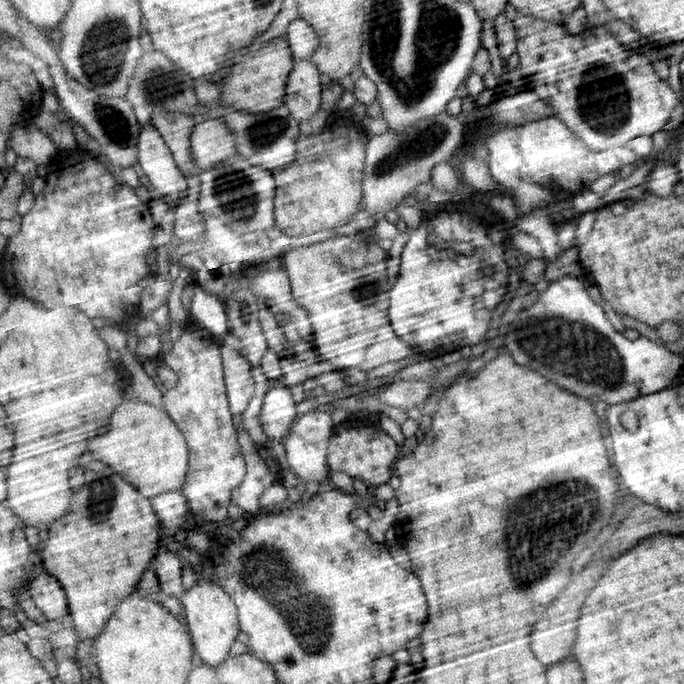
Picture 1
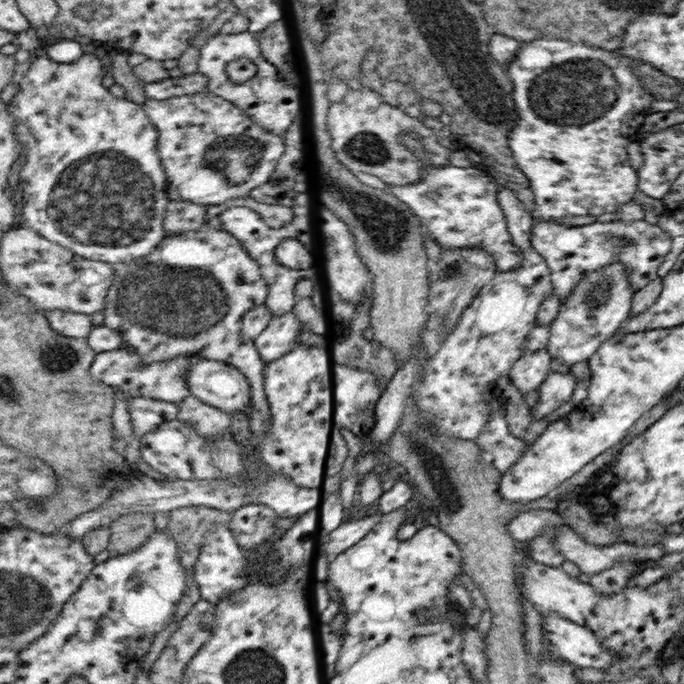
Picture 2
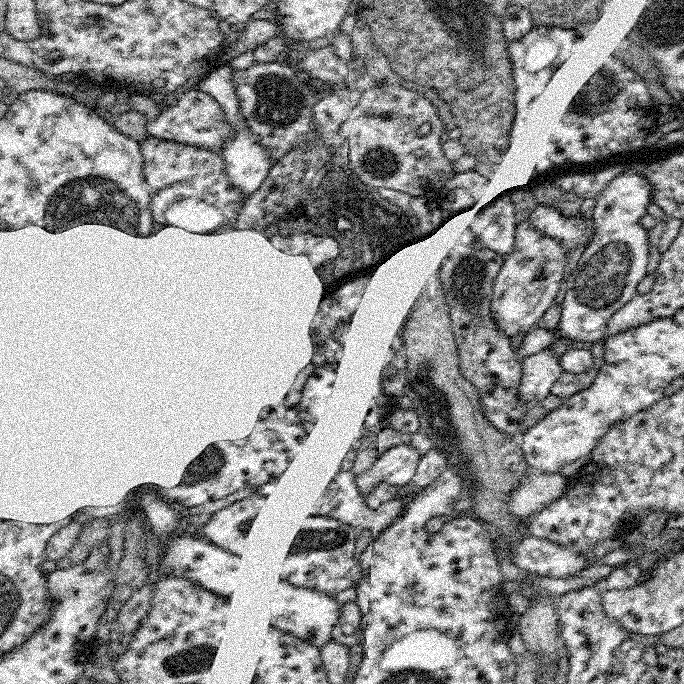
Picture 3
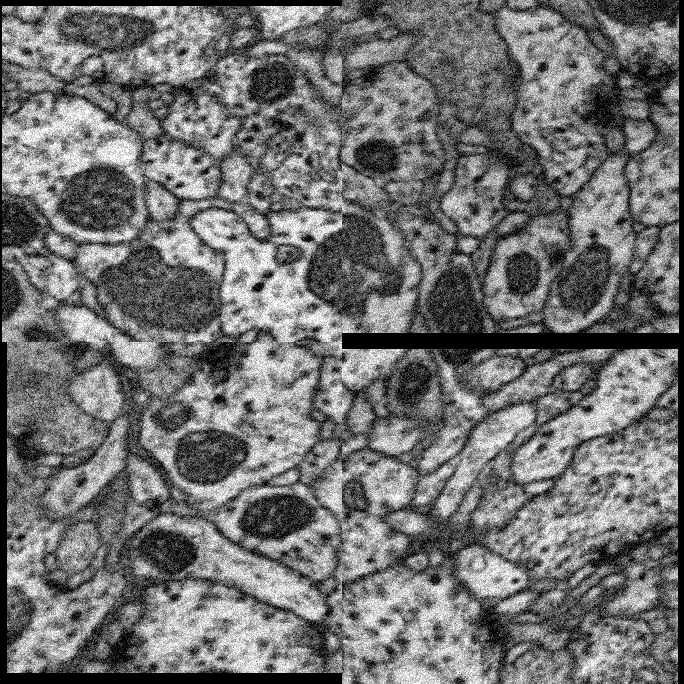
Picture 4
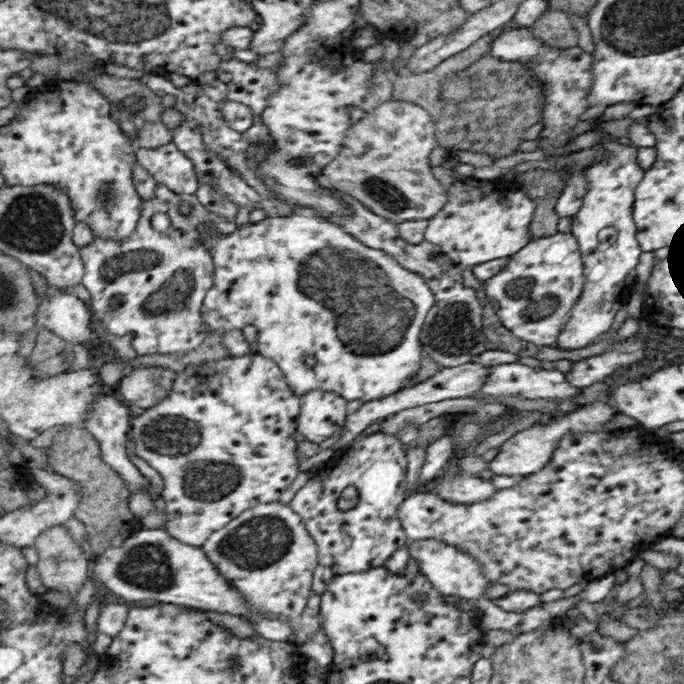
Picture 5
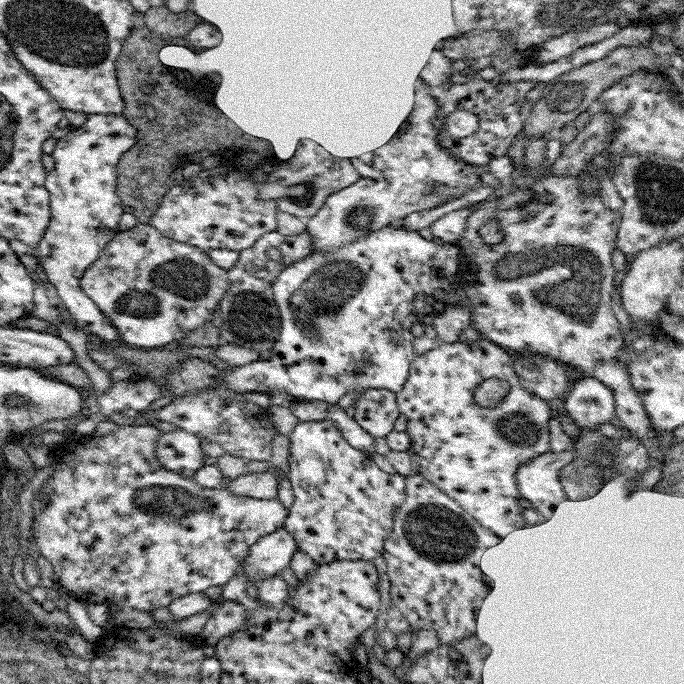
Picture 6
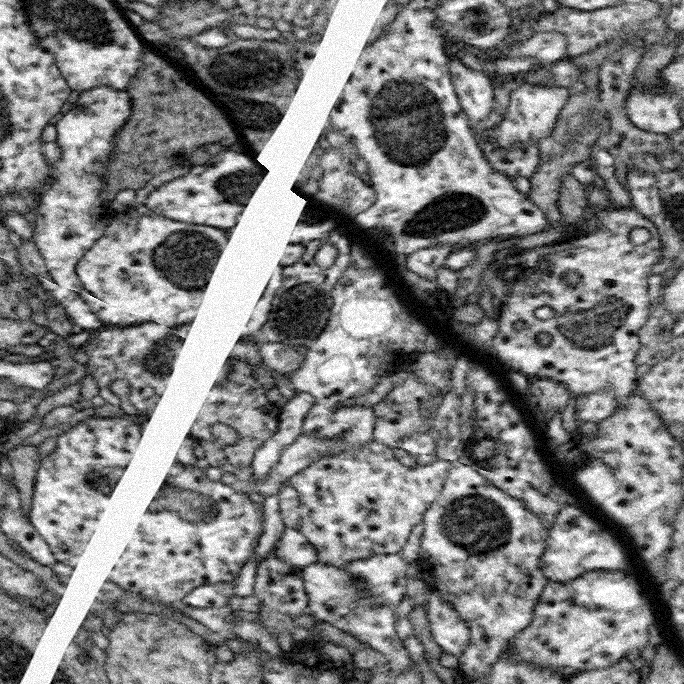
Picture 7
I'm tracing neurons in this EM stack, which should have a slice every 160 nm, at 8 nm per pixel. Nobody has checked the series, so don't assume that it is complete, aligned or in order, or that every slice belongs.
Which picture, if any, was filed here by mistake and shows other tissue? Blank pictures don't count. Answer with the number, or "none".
1

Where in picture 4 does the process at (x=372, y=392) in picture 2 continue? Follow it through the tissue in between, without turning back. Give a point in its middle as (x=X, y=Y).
(x=341, y=390)

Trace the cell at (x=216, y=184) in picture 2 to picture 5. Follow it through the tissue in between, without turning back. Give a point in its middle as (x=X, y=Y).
(x=170, y=165)

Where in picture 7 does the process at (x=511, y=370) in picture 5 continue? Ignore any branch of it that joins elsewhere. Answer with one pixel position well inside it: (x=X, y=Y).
(x=379, y=319)

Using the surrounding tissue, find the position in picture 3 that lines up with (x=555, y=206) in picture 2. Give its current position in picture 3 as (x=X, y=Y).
(x=562, y=186)

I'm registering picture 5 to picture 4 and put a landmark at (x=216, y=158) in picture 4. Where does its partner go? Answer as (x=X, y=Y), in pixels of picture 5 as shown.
(x=216, y=155)

